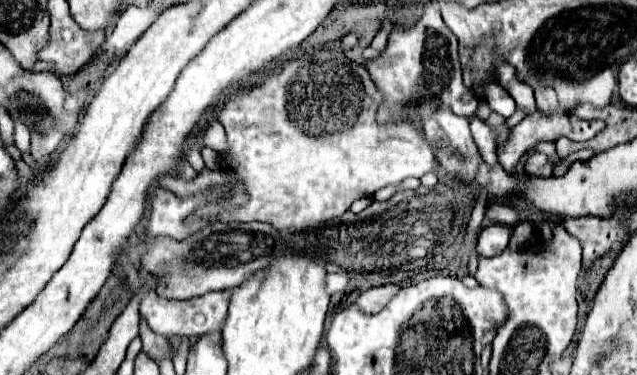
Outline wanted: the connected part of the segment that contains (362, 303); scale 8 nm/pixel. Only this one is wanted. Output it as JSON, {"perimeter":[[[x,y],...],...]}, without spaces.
{"perimeter":[[[386,284],[386,286],[378,286],[378,288],[368,288],[364,290],[358,298],[356,298],[356,306],[360,312],[364,314],[374,314],[374,312],[380,312],[388,300],[398,292],[398,286],[396,284]]]}

